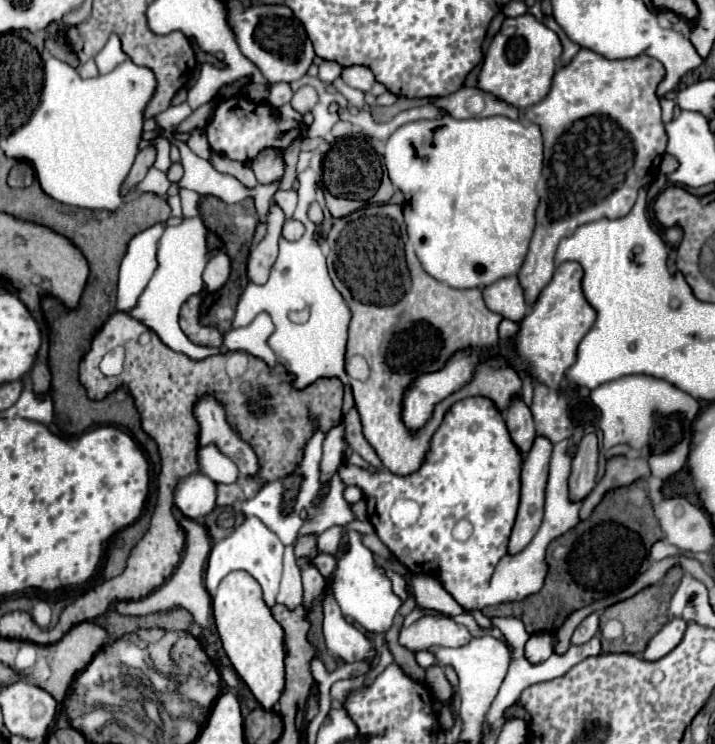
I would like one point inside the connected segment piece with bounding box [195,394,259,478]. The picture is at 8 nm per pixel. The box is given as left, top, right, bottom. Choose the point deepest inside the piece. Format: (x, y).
(210, 414)

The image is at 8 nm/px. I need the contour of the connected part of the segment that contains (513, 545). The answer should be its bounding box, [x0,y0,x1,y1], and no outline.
[509,436,553,556]

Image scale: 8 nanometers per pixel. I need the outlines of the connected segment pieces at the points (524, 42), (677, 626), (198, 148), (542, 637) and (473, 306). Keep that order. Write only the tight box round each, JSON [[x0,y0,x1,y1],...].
[[477,12,561,108],[643,618,687,660],[187,130,211,160],[525,632,553,664],[327,206,521,476]]

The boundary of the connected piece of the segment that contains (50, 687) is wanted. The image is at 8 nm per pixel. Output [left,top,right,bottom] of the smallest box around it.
[39,622,107,704]

